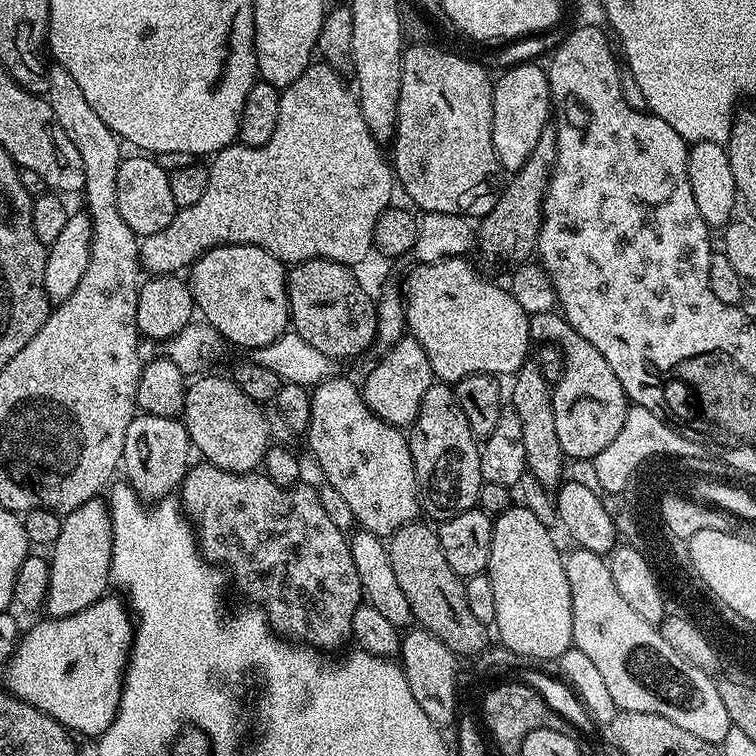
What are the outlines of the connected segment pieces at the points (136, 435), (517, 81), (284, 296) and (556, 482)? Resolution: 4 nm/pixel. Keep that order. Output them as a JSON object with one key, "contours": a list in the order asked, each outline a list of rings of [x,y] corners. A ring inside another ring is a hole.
{"contours":[[[[137,414],[133,416],[130,426],[126,426],[122,472],[128,475],[125,476],[127,483],[131,484],[136,495],[145,502],[171,497],[184,482],[193,459],[191,456],[194,456],[192,439],[188,437],[183,419]]],[[[525,62],[515,64],[512,68],[505,68],[495,77],[492,86],[492,105],[494,106],[494,150],[496,151],[496,163],[508,174],[514,174],[534,154],[534,146],[538,146],[538,138],[542,138],[545,128],[549,127],[550,117],[554,112],[548,74],[539,63]]],[[[223,244],[211,248],[191,266],[192,302],[203,319],[225,341],[251,350],[261,348],[290,328],[286,268],[274,254],[253,244]]],[[[525,362],[511,377],[510,383],[512,383],[510,407],[517,412],[522,424],[526,470],[547,490],[559,489],[566,476],[566,457],[562,446],[558,446],[558,430],[554,427],[553,385],[534,362]]]]}

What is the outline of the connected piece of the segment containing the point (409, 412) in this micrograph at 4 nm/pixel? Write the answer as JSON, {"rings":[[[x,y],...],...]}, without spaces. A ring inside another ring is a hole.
{"rings":[[[405,334],[387,349],[388,352],[368,372],[362,383],[364,401],[369,410],[387,424],[410,426],[416,420],[422,398],[434,383],[430,358],[410,334]]]}

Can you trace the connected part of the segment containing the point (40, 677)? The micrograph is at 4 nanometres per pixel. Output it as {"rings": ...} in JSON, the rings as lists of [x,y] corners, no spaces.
{"rings":[[[106,594],[86,610],[69,616],[43,618],[21,635],[14,654],[6,662],[4,672],[7,691],[30,706],[50,714],[61,726],[84,738],[99,738],[114,722],[124,689],[124,673],[132,655],[134,620],[130,608],[119,595]]]}

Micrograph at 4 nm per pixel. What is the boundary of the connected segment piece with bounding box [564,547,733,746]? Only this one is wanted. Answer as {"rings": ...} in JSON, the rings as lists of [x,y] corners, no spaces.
{"rings":[[[573,547],[572,553],[564,556],[566,578],[570,582],[570,598],[572,599],[572,642],[575,648],[582,650],[594,662],[594,666],[602,673],[603,680],[614,698],[617,709],[621,712],[649,712],[662,718],[670,718],[674,726],[682,726],[682,730],[690,730],[694,738],[702,738],[706,742],[723,745],[726,734],[732,723],[724,713],[722,698],[717,695],[713,684],[705,680],[700,671],[690,667],[690,662],[682,658],[662,638],[656,624],[646,622],[625,602],[622,594],[618,594],[618,586],[614,586],[614,578],[608,569],[608,560],[585,548]]]}

